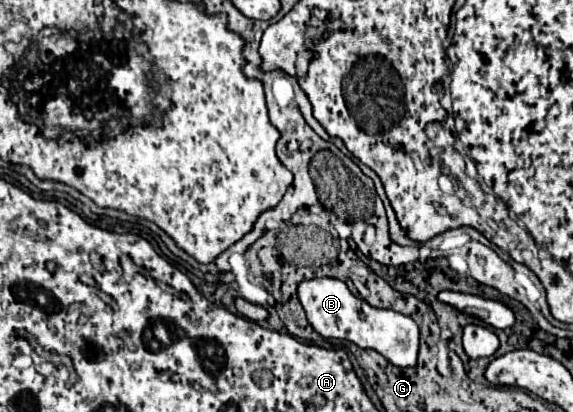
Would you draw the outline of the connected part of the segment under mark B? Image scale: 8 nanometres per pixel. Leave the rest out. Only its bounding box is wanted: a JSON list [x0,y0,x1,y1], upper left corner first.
[299,278,419,368]

